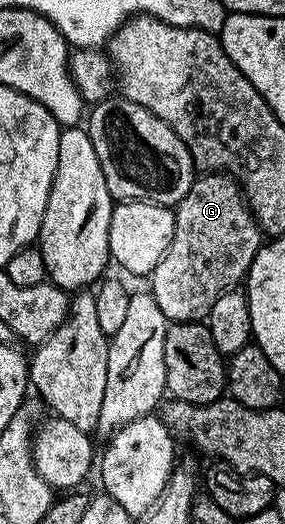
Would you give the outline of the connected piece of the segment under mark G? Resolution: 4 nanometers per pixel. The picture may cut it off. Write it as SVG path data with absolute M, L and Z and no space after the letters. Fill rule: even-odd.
M218 172L200 173L174 211L173 240L149 276L149 293L153 300L157 300L157 308L165 312L168 323L202 322L226 290L238 287L246 279L247 269L253 264L261 245L261 231L251 215L251 209L247 207L247 199L239 189L239 183Z

